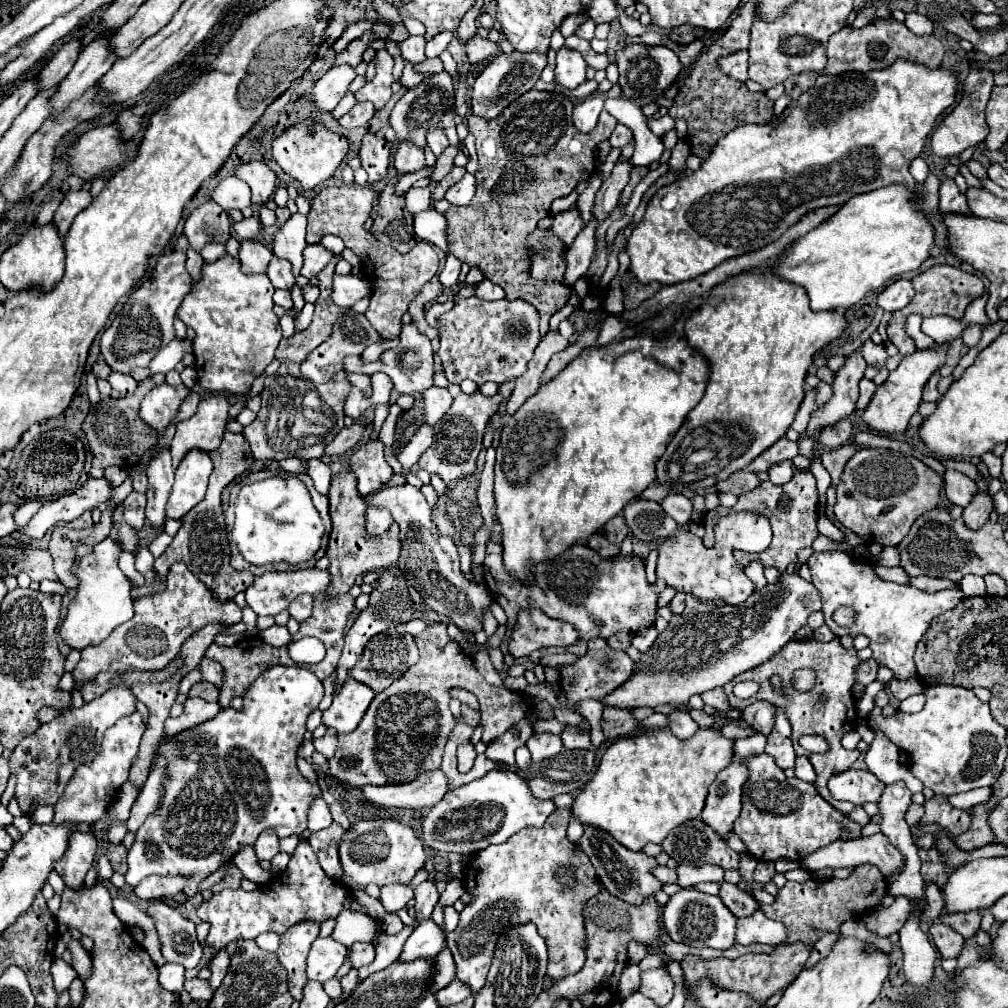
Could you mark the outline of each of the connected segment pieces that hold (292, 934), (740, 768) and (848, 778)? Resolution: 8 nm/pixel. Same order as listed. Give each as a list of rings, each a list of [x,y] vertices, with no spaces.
[[[313,921],[297,923],[293,929],[281,935],[281,945],[275,951],[277,959],[289,973],[289,991],[297,1001],[301,1001],[301,991],[307,981],[305,959],[309,955],[311,943],[319,935],[319,927],[321,923],[313,923]]]
[[[733,759],[729,767],[717,773],[715,781],[709,787],[701,819],[711,825],[723,839],[727,831],[733,829],[733,821],[739,817],[745,779],[749,779],[747,767],[743,765],[743,761]]]
[[[843,771],[837,773],[829,779],[829,791],[835,799],[843,799],[843,801],[851,801],[855,805],[863,805],[863,803],[877,803],[877,799],[881,797],[881,791],[885,789],[885,785],[869,771]]]

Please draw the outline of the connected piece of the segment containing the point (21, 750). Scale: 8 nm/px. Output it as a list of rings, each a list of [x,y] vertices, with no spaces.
[[[113,687],[99,699],[85,703],[81,709],[61,713],[51,723],[41,725],[33,735],[25,737],[11,755],[11,773],[17,773],[15,797],[21,811],[25,815],[31,815],[41,805],[55,805],[63,795],[63,789],[69,783],[75,767],[87,761],[87,757],[95,757],[99,753],[103,731],[123,715],[131,715],[135,711],[135,701],[137,699],[131,689]]]

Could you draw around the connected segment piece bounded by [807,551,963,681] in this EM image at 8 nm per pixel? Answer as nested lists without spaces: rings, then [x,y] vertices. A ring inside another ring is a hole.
[[[825,551],[825,553],[813,553],[811,557],[809,557],[809,561],[807,561],[807,565],[809,565],[809,569],[811,569],[811,583],[817,587],[817,591],[821,593],[821,601],[823,601],[823,613],[825,613],[825,623],[829,625],[829,629],[837,635],[837,637],[843,637],[843,635],[851,635],[851,637],[855,637],[855,635],[865,635],[865,637],[869,637],[869,647],[871,647],[871,651],[873,651],[873,659],[879,663],[879,665],[883,665],[883,667],[889,667],[891,671],[893,671],[893,675],[895,675],[895,679],[899,679],[899,681],[907,681],[907,679],[913,679],[913,677],[917,677],[917,667],[915,667],[915,663],[913,663],[913,655],[915,655],[915,647],[917,647],[917,643],[919,643],[919,639],[925,635],[925,631],[929,629],[929,623],[937,617],[937,615],[941,615],[941,613],[945,613],[945,611],[949,611],[949,609],[953,609],[953,607],[957,607],[957,603],[961,601],[961,597],[963,597],[963,593],[959,591],[959,589],[945,589],[945,591],[937,591],[937,593],[923,593],[923,591],[919,591],[919,589],[915,589],[915,587],[911,587],[911,585],[897,585],[897,583],[889,583],[889,581],[883,581],[883,579],[879,579],[877,577],[877,573],[875,573],[875,569],[873,569],[873,563],[869,563],[869,561],[863,561],[863,559],[857,559],[855,555],[851,555],[851,553],[843,553],[843,551]],[[839,605],[847,605],[847,607],[853,607],[855,609],[855,613],[857,613],[857,623],[855,623],[855,627],[853,629],[839,629],[837,625],[835,625],[835,621],[831,619],[831,615],[833,615],[833,611],[839,607]]]

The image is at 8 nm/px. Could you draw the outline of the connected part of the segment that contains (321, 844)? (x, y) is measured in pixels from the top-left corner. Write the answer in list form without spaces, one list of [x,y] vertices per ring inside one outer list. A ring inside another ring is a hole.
[[[331,823],[327,829],[311,833],[311,837],[309,837],[309,843],[319,859],[319,865],[323,867],[323,871],[329,877],[333,877],[337,881],[341,879],[341,863],[339,863],[337,847],[339,847],[339,839],[343,833],[345,831],[339,823]]]

